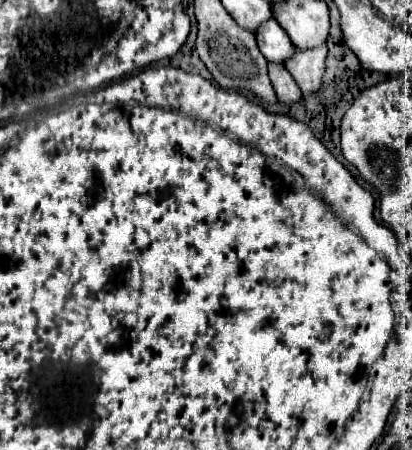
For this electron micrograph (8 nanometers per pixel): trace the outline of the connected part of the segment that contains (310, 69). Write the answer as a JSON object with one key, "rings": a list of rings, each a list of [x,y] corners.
{"rings":[[[315,47],[311,51],[297,49],[291,63],[285,65],[305,97],[315,95],[323,87],[325,59],[327,59],[327,47]]]}

